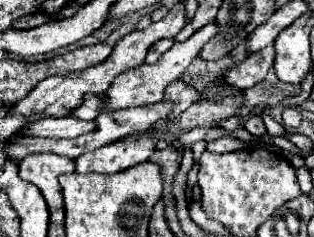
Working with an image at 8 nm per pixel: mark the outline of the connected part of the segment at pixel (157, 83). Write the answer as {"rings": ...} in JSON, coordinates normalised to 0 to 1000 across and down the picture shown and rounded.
{"rings":[[[675,89],[650,114],[637,114],[599,173],[561,173],[548,190],[548,207],[535,207],[490,274],[439,274],[433,291],[414,291],[401,308],[389,308],[382,325],[369,325],[369,342],[357,342],[350,376],[338,384],[344,435],[331,451],[331,468],[369,468],[369,460],[408,460],[408,451],[439,451],[439,443],[465,443],[465,435],[503,435],[516,418],[516,392],[529,376],[535,350],[548,350],[554,333],[573,333],[573,316],[586,308],[586,291],[631,241],[637,207],[682,156],[694,114],[694,89]]]}

